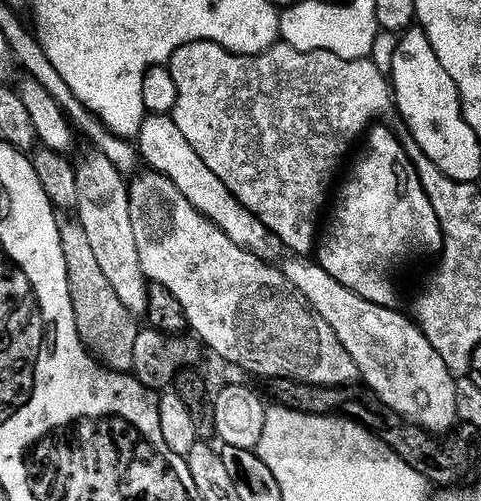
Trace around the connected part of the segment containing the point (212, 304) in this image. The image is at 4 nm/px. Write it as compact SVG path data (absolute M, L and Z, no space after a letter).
M149 168L139 169L129 179L127 200L128 217L131 220L133 239L136 240L136 251L143 272L149 281L164 284L164 288L168 288L168 292L172 292L172 296L176 296L176 300L180 300L180 308L184 308L187 327L198 333L194 333L197 341L207 351L210 349L212 353L219 354L224 361L231 362L232 365L239 366L242 370L251 370L254 374L263 374L266 380L290 378L294 382L307 382L317 386L348 386L359 381L360 375L356 364L352 360L352 356L348 356L348 352L344 352L344 344L340 344L340 340L336 340L336 332L332 332L332 328L328 328L326 321L314 310L311 310L305 298L282 275L281 269L277 265L269 266L266 260L263 260L259 255L250 250L245 250L240 244L236 244L236 240L230 240L215 222L208 220L208 216L201 214L196 207L188 202L188 196L184 196L184 192L180 192L180 188L176 188L176 184L172 184L172 180L168 180L168 176Z

